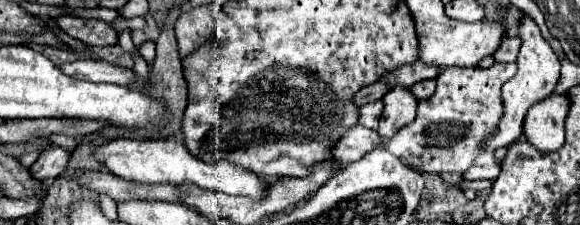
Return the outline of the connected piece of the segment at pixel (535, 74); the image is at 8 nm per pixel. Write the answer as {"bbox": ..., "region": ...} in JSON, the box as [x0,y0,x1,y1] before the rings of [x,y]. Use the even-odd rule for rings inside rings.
{"bbox":[462,18,560,182],"region":[[[530,18],[522,20],[522,24],[520,24],[520,38],[522,38],[522,48],[520,48],[518,62],[516,62],[518,64],[518,72],[516,72],[514,78],[510,78],[502,86],[502,106],[504,106],[502,118],[498,122],[496,132],[490,134],[488,138],[484,138],[484,142],[480,144],[482,152],[474,158],[472,166],[462,174],[462,180],[466,180],[466,182],[484,180],[484,178],[492,178],[492,180],[498,178],[498,174],[500,174],[500,162],[494,158],[496,150],[502,148],[502,146],[508,146],[508,144],[516,142],[524,134],[522,128],[524,128],[524,118],[526,118],[528,108],[534,106],[536,102],[540,102],[542,98],[550,96],[552,90],[554,90],[554,86],[558,86],[560,60],[554,54],[552,46],[542,38],[540,28],[536,26],[534,20],[530,20]]]}

